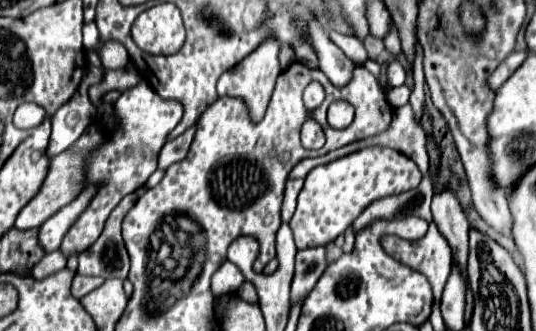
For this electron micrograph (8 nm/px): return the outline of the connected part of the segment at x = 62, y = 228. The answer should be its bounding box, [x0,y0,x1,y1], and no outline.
[39,189,93,253]

